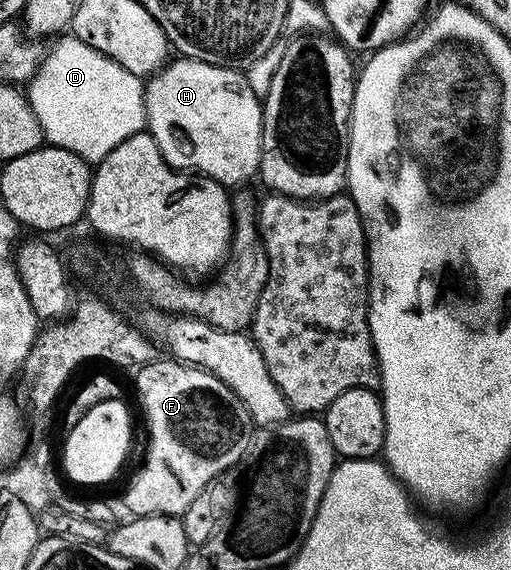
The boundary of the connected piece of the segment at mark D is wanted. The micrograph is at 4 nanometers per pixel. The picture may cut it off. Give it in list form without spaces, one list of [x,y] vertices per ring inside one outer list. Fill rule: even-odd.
[[[75,36],[64,37],[59,39],[61,42],[53,50],[49,49],[45,53],[36,75],[27,83],[27,100],[33,108],[38,124],[41,125],[45,139],[51,145],[66,148],[85,158],[89,164],[99,164],[112,149],[122,144],[122,140],[145,129],[144,86],[141,79],[126,72],[126,68],[122,68],[102,52],[90,48]]]

